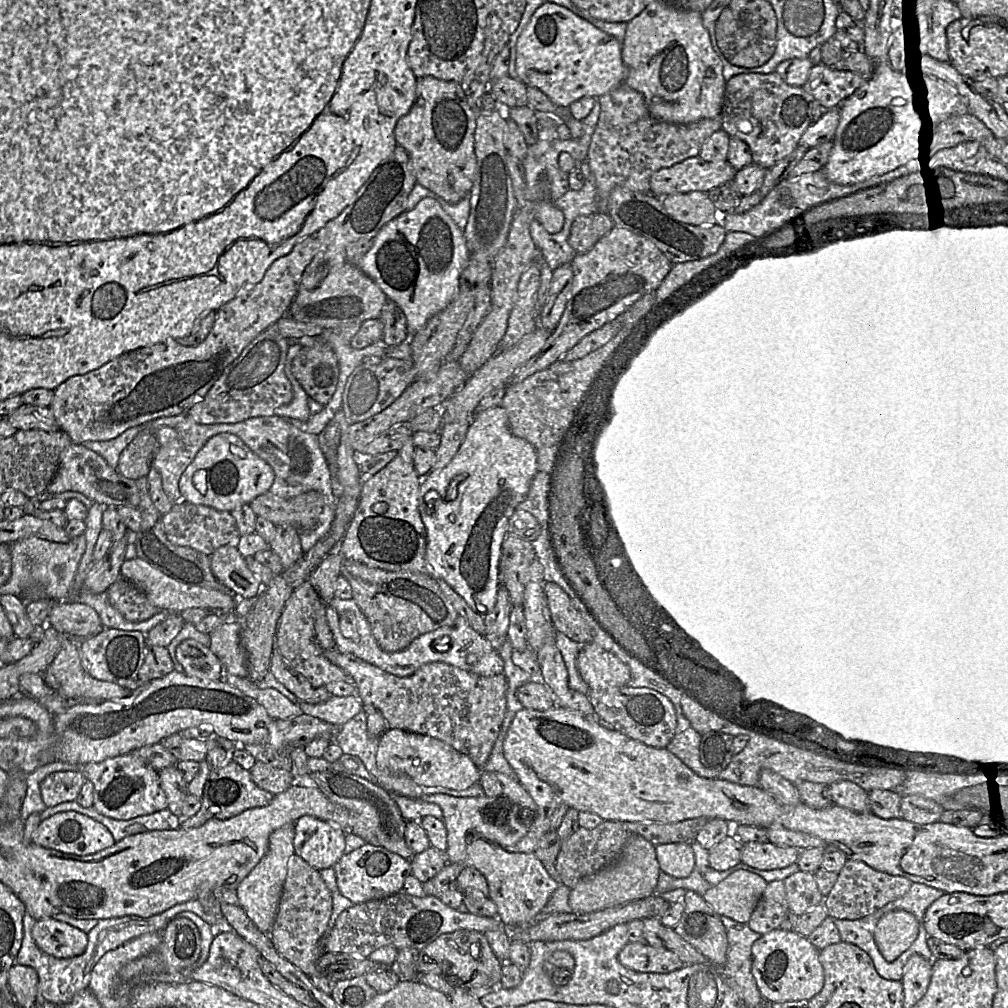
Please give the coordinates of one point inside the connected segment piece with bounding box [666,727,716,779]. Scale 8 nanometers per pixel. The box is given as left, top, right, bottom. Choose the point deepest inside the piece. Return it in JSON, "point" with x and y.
{"point":[685,746]}

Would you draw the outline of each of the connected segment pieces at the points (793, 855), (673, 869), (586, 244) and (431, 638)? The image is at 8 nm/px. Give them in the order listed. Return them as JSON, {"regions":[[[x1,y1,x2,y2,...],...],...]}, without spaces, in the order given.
{"regions":[[[749,842,743,844,741,862,760,870,781,869,796,863,799,854,795,847]],[[668,843,655,847,660,869,675,878,686,878,695,868,695,855,691,845]],[[606,213,579,216,572,223,568,243,576,254,587,253,613,227,614,223]],[[334,597,334,603,353,606,354,615,357,622,359,640,345,638,339,628,339,614,328,603,325,606,326,619,336,643,336,649,341,653,350,653,363,661,380,668,381,670,397,677,408,677,414,674,420,667,432,662,443,662,467,672,483,676,495,676,503,674,504,663,498,651,482,635,474,631,467,621,458,616,453,624,438,628,425,633,411,642,404,650,399,652,386,652,377,644,370,624,359,606,353,599,343,600]]]}

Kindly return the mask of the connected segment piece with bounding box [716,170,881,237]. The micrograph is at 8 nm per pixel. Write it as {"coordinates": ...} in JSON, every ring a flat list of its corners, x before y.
{"coordinates":[[821,170,806,173,799,177,779,182,761,202,746,212,740,214,726,212,725,216,720,214,716,224,722,225,727,232,746,232,754,237,760,237,826,200,854,192,880,179,881,175,877,175,862,182,842,185,831,182]]}

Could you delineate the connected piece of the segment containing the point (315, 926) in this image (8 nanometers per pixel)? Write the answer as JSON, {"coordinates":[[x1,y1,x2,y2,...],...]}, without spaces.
{"coordinates":[[294,854,288,861,287,876,280,897,279,907,270,938,276,951,295,967,301,970,312,983,322,992,331,995,337,981,326,978,318,973,316,961,326,953,320,948,320,938,325,932,333,909,332,895,320,872,311,867,303,858]]}

